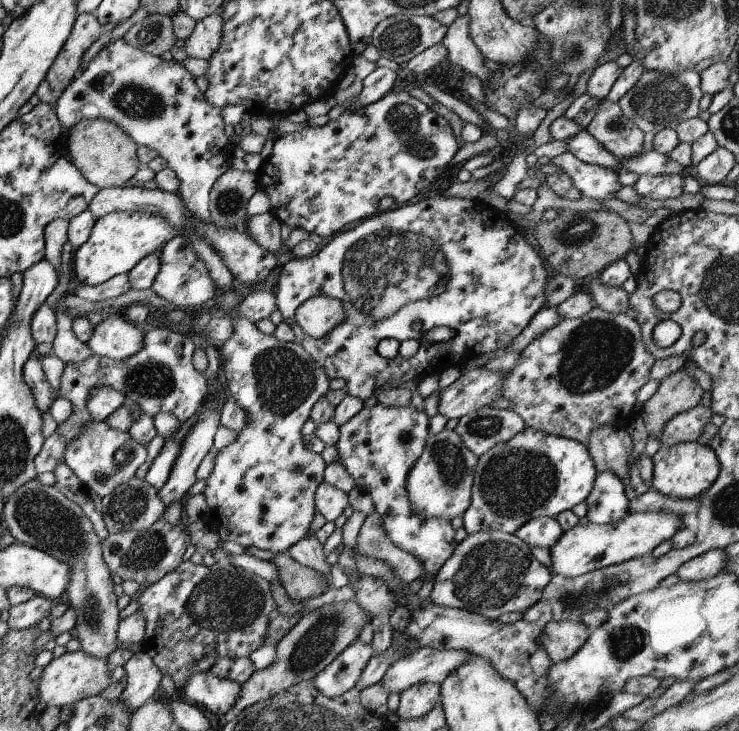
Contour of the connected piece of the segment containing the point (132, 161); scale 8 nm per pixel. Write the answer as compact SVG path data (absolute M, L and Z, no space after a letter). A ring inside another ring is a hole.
M105 118L79 120L64 132L64 141L70 161L83 178L98 189L125 185L140 167L135 154L138 145L117 124Z

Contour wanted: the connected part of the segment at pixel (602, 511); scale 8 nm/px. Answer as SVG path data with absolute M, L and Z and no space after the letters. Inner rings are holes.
M609 471L595 474L593 486L584 500L586 518L598 525L619 522L629 512L630 494L617 475Z

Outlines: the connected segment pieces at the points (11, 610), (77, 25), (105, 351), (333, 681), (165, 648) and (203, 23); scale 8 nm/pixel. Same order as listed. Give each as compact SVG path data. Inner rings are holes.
M34 595L21 604L9 605L3 615L8 629L25 630L37 625L42 618L45 618L55 606L56 601L49 600L45 596Z
M94 13L78 14L67 40L55 55L55 60L44 76L53 96L63 92L67 84L74 79L79 72L83 53L96 38L99 38L99 34L101 34L101 26Z
M123 313L104 314L102 319L93 327L91 338L86 342L93 355L125 360L141 350L145 333L130 323Z
M353 641L311 680L325 698L337 698L357 683L357 678L371 656L370 645Z
M181 562L175 570L147 586L136 601L145 622L140 650L152 657L159 672L169 676L177 690L182 690L191 674L209 671L217 658L248 657L257 650L266 640L267 622L276 609L266 580L226 562L214 562L211 566Z
M213 13L194 24L191 36L184 40L182 50L189 58L208 60L221 44L223 20Z

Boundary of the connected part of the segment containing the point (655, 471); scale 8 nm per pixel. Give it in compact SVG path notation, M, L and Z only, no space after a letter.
M698 441L679 443L670 447L660 445L651 459L651 488L669 498L693 498L707 490L719 474L719 462L713 450Z

